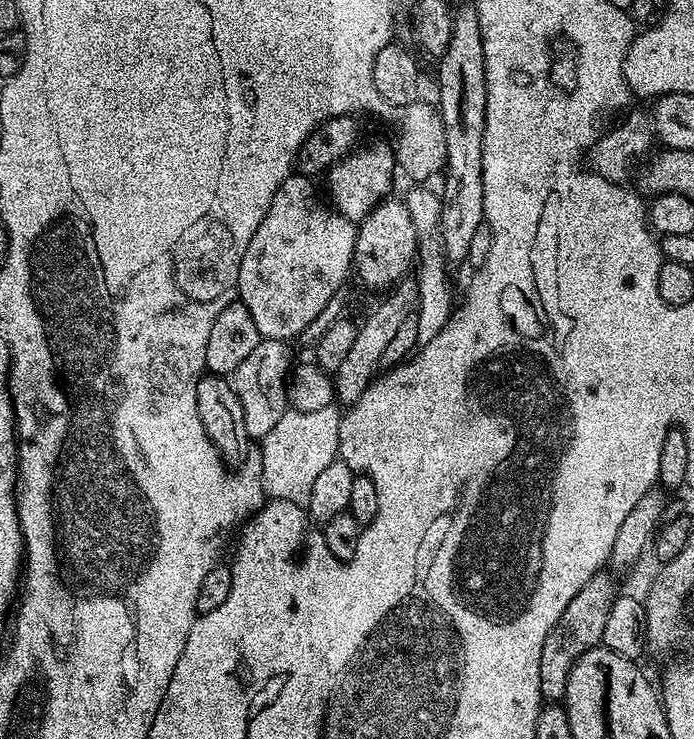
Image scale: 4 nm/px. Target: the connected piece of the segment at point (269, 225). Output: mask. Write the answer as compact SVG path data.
M293 174L286 178L286 182L282 182L282 186L278 186L278 194L274 194L274 202L270 202L270 210L266 210L266 218L262 218L262 226L258 226L258 230L254 230L254 238L250 238L250 246L246 246L246 254L242 254L242 262L238 270L238 293L239 303L246 306L246 310L250 310L250 318L254 318L254 326L258 326L258 334L265 340L283 340L292 342L299 337L302 330L306 330L306 326L310 326L310 322L314 322L314 318L318 318L318 314L322 314L322 310L326 310L326 302L330 302L330 297L334 294L334 290L345 287L348 272L353 271L354 246L356 245L357 225L353 221L347 220L344 215L336 211L335 208L329 206L323 199L322 201L316 197L316 188L311 179L299 174Z

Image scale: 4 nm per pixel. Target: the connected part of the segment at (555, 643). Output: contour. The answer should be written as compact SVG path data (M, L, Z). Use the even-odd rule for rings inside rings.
M597 574L586 582L574 596L574 602L562 610L562 618L550 630L546 642L542 646L542 658L540 659L540 694L545 701L563 701L566 694L566 682L570 678L570 670L592 648L597 647L602 641L602 630L606 630L606 618L610 618L610 606L615 602L618 595L616 584L605 574Z

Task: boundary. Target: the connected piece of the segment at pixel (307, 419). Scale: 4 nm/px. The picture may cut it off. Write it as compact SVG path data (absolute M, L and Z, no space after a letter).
M334 404L319 410L288 409L284 412L277 425L260 441L261 476L267 497L286 501L292 506L307 505L317 477L339 455L338 426L341 415L341 409Z

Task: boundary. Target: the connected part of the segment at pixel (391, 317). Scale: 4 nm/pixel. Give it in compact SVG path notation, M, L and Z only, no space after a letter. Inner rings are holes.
M414 276L404 277L391 289L384 297L384 302L380 303L356 331L353 347L349 351L345 360L333 375L333 388L336 391L336 400L344 402L346 406L351 406L362 396L365 390L375 379L377 370L381 365L382 353L389 346L391 339L398 334L398 329L402 322L413 313L418 302L418 286Z

